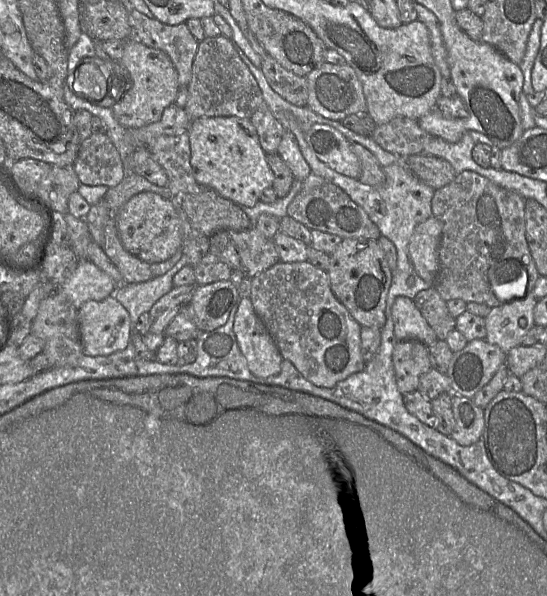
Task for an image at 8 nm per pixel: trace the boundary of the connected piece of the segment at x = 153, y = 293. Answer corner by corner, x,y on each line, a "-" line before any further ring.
183,254
179,261
163,275
153,277
146,282
124,282
122,285
117,285
113,296
129,313
132,334
137,333
136,323
139,316
150,311
153,305
174,287
174,276
187,264
188,257

